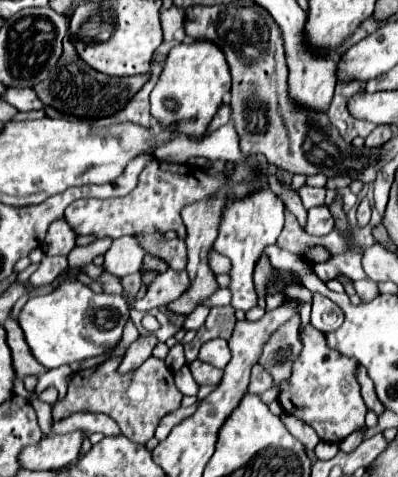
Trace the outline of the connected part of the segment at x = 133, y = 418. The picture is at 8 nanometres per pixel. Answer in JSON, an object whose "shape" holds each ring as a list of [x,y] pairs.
{"shape":[[[113,357],[97,367],[75,371],[71,375],[65,399],[53,405],[53,419],[65,419],[79,411],[103,413],[113,417],[113,421],[119,425],[121,433],[127,439],[131,439],[133,443],[145,445],[153,437],[157,423],[167,413],[181,407],[183,395],[175,387],[173,371],[165,365],[165,361],[149,357],[139,369],[123,375],[117,373],[119,363],[121,363],[121,357]]]}

